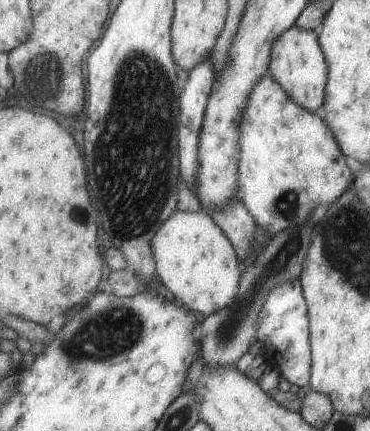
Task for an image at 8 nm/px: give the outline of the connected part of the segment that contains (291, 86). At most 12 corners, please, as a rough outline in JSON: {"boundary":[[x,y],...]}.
{"boundary":[[293,26],[268,74],[301,109],[321,107],[327,64],[317,34]]}

